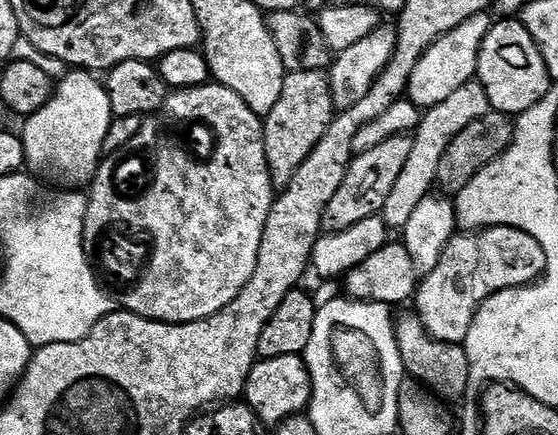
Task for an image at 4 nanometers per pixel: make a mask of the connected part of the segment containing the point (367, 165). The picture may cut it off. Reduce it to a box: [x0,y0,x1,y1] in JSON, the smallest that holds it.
[323,135,411,232]

